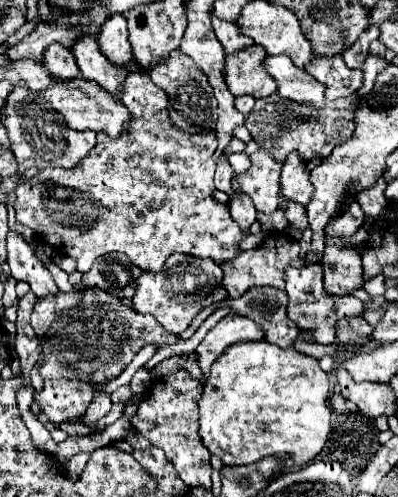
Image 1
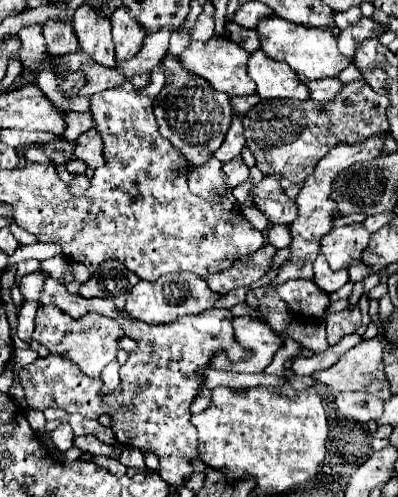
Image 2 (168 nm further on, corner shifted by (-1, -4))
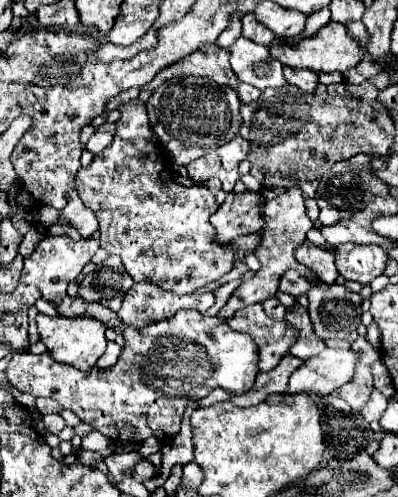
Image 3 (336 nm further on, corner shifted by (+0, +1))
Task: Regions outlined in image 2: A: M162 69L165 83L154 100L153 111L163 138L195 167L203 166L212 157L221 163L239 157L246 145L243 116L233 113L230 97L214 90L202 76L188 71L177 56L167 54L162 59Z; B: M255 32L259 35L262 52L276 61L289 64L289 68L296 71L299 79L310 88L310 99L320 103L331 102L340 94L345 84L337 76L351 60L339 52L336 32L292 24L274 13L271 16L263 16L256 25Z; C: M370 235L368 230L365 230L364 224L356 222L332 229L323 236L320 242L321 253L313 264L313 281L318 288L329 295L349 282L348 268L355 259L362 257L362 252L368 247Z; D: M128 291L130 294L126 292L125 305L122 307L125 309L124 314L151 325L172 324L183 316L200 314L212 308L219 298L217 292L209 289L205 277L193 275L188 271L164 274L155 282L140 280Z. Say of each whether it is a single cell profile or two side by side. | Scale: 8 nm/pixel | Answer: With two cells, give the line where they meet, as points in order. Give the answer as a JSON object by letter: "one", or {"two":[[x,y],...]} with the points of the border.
{"A":{"two":[[233,113],[221,144],[213,152],[214,156]]},"B":{"two":[[300,76],[302,75],[308,79],[336,77]]},"C":{"two":[[321,253],[333,270],[343,266],[347,268]]},"D":"one"}

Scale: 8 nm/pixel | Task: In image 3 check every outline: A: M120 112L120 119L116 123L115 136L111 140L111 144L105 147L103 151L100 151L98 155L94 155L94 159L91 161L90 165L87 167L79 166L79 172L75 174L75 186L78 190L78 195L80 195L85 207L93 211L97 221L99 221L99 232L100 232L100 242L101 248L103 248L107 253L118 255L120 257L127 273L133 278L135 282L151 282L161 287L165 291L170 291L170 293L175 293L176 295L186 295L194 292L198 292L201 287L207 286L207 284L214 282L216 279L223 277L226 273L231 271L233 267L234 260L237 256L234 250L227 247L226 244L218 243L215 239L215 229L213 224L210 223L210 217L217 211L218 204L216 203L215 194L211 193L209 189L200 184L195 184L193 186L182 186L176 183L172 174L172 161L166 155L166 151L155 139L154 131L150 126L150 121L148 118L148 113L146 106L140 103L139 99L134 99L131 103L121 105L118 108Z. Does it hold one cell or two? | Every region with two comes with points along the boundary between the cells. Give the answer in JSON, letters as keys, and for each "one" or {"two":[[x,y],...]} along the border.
{"A":"one"}

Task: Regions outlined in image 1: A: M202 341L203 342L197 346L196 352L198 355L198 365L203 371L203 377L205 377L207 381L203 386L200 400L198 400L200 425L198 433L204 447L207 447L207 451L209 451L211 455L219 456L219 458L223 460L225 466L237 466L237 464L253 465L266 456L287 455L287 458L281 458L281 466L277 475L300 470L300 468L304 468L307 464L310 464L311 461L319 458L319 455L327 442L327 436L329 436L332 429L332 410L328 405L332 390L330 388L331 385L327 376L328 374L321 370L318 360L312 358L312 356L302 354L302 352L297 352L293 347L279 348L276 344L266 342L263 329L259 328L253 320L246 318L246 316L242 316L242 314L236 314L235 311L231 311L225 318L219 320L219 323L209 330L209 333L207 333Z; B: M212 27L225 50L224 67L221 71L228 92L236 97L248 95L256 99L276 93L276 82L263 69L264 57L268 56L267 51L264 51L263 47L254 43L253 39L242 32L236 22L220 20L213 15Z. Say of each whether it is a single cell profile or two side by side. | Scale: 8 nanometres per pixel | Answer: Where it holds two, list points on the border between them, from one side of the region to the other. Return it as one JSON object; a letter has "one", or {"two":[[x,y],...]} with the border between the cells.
{"A":{"two":[[264,339],[242,341],[227,347],[210,366],[206,379]]},"B":{"two":[[254,43],[236,51],[225,53]]}}

